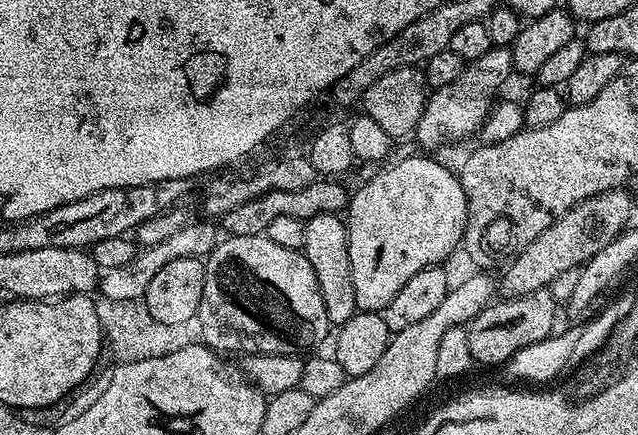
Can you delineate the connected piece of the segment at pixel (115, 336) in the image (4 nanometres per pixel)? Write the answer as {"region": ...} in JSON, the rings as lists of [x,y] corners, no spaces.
{"region":[[[101,298],[97,302],[97,315],[107,350],[117,357],[118,363],[135,360],[151,360],[155,356],[167,356],[179,352],[179,348],[194,345],[203,336],[203,328],[196,324],[163,324],[151,316],[151,312],[140,301],[120,302]]]}

